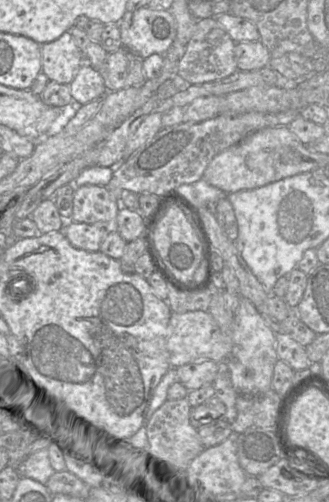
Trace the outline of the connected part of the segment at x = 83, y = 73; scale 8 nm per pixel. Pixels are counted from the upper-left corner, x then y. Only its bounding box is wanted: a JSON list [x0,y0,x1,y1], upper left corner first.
[69,62,107,106]

